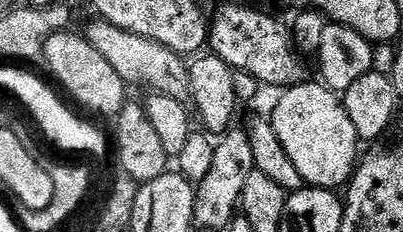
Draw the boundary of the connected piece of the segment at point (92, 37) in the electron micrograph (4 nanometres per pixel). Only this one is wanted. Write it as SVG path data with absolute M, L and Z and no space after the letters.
M95 21L84 30L84 37L101 56L104 56L121 80L129 85L132 83L148 86L151 91L171 98L182 100L187 97L187 69L178 54L157 42L145 42L144 38L106 21Z

